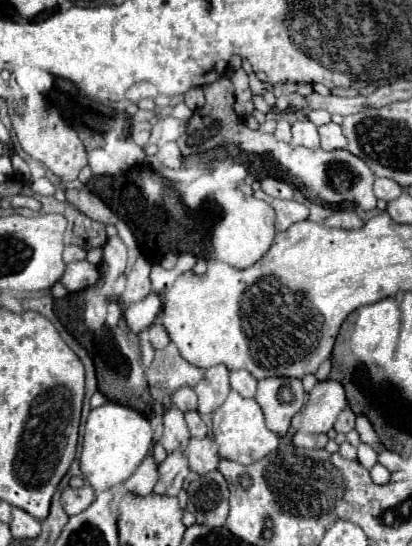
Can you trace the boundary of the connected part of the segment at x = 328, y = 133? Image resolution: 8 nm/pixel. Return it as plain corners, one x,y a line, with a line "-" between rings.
324,124
318,128
320,132
320,146
324,150
336,150
336,148
346,148
346,136
342,134
342,126
340,124

